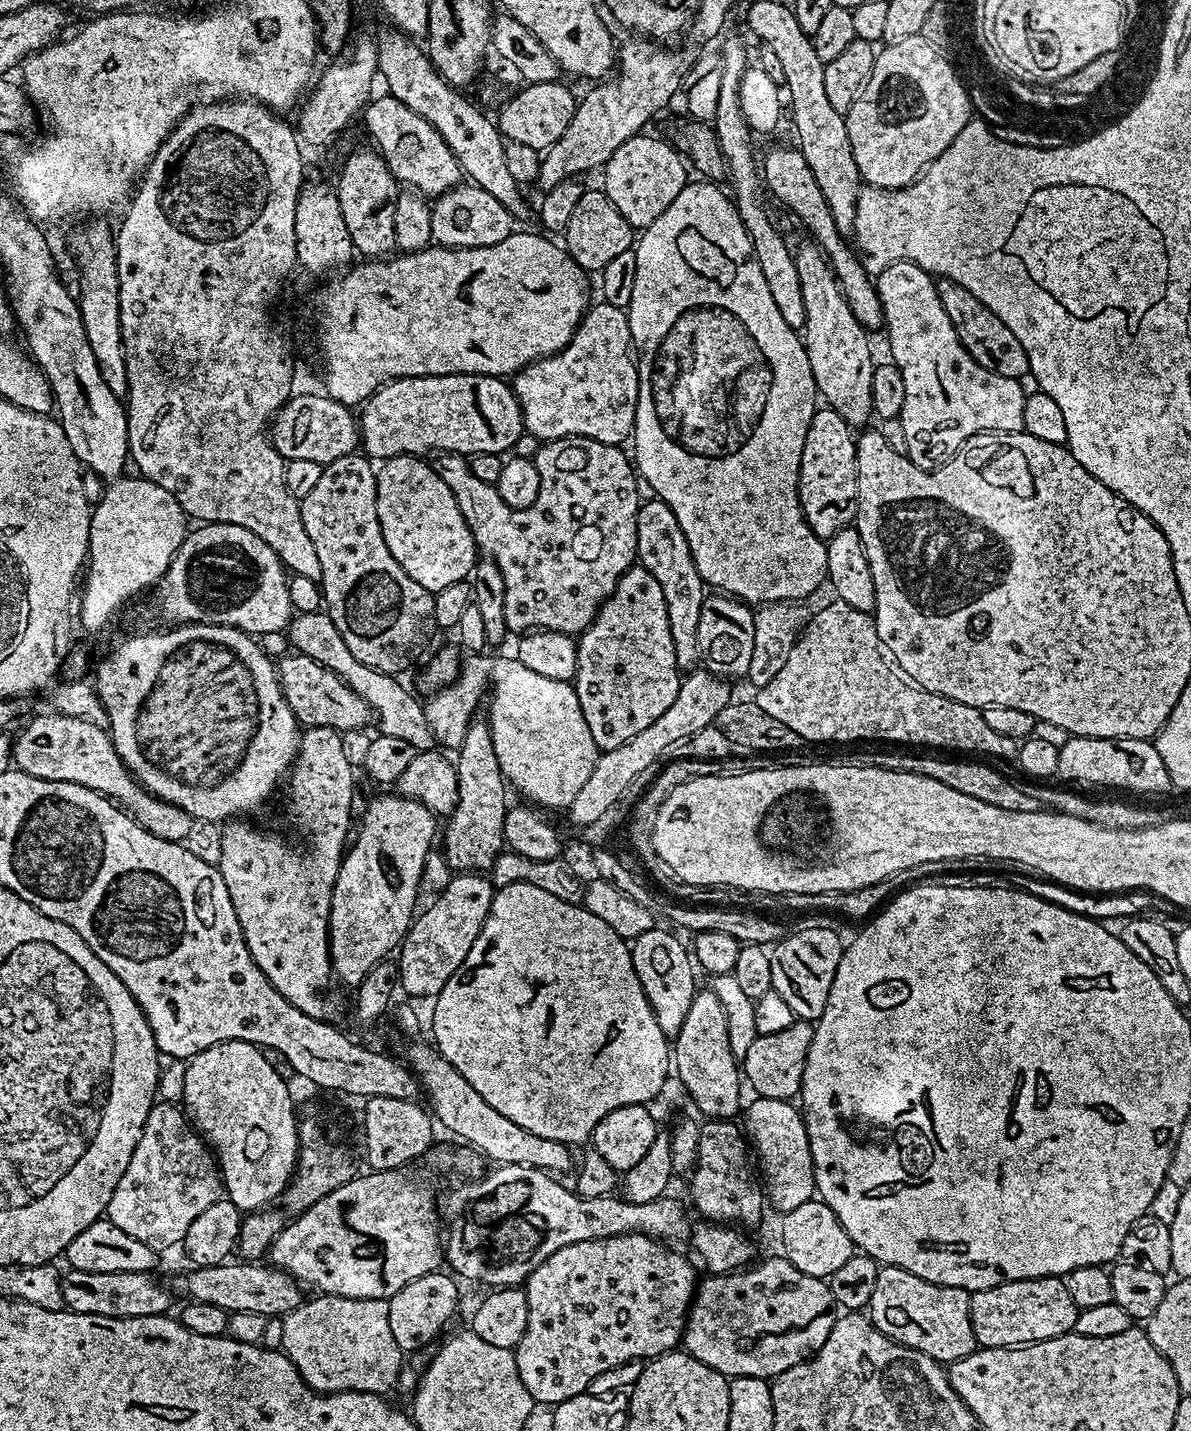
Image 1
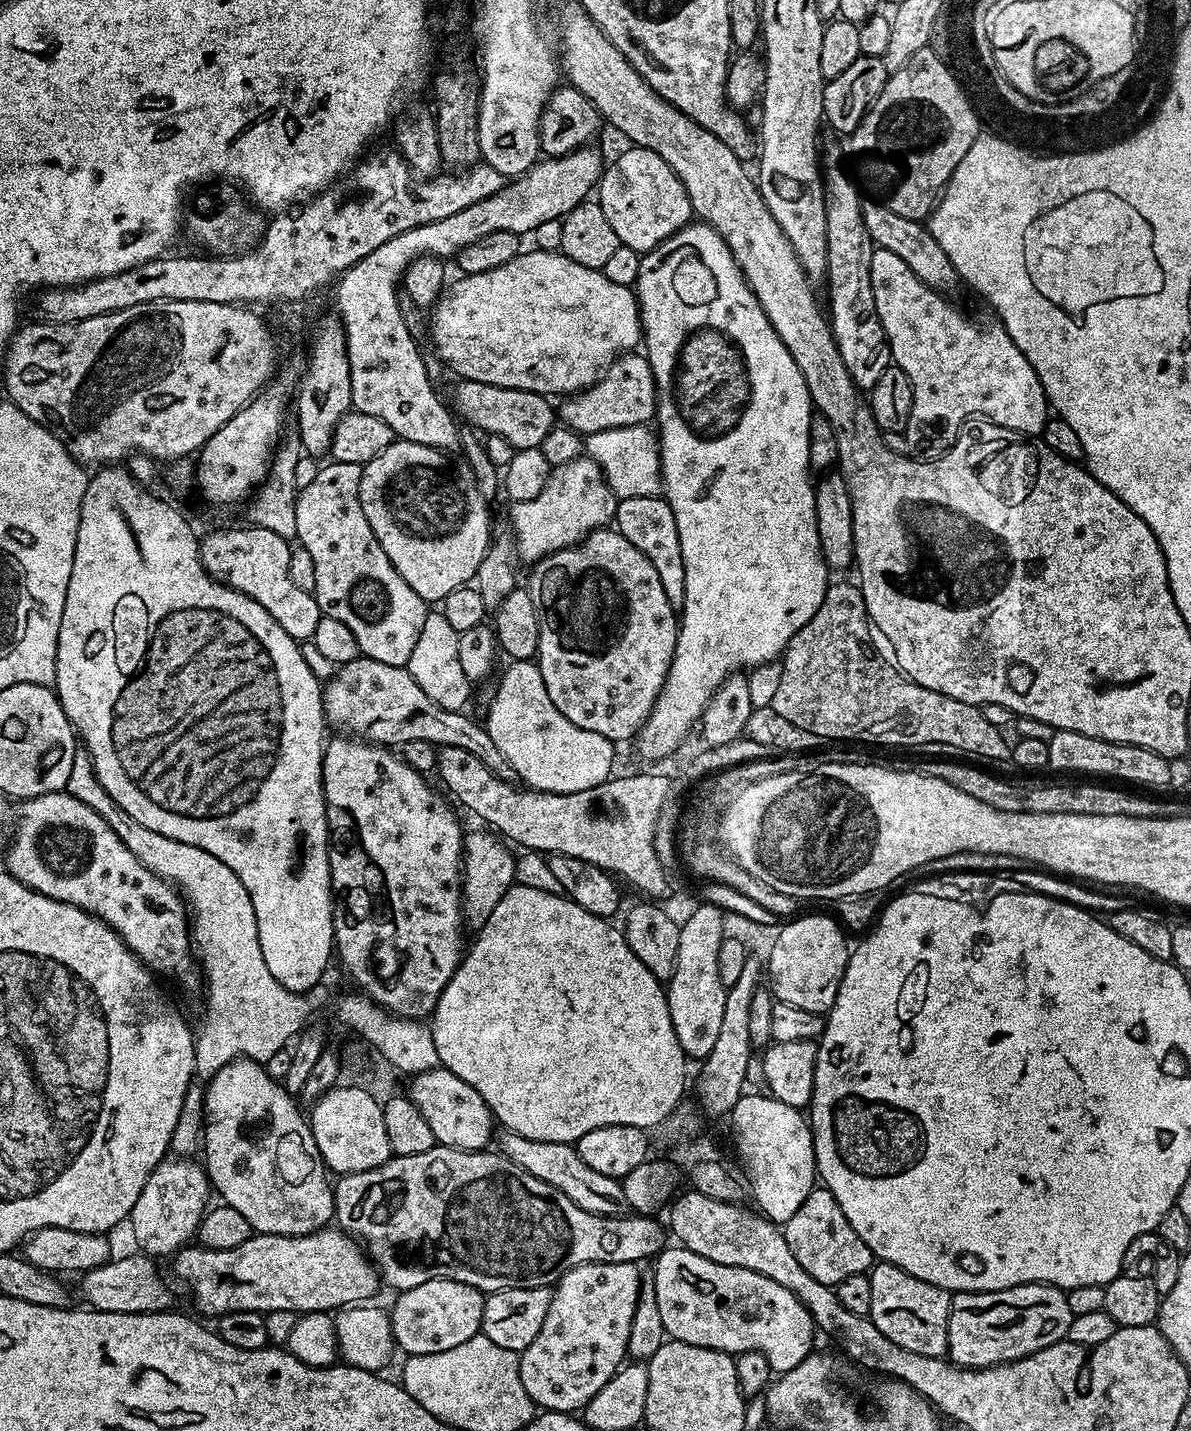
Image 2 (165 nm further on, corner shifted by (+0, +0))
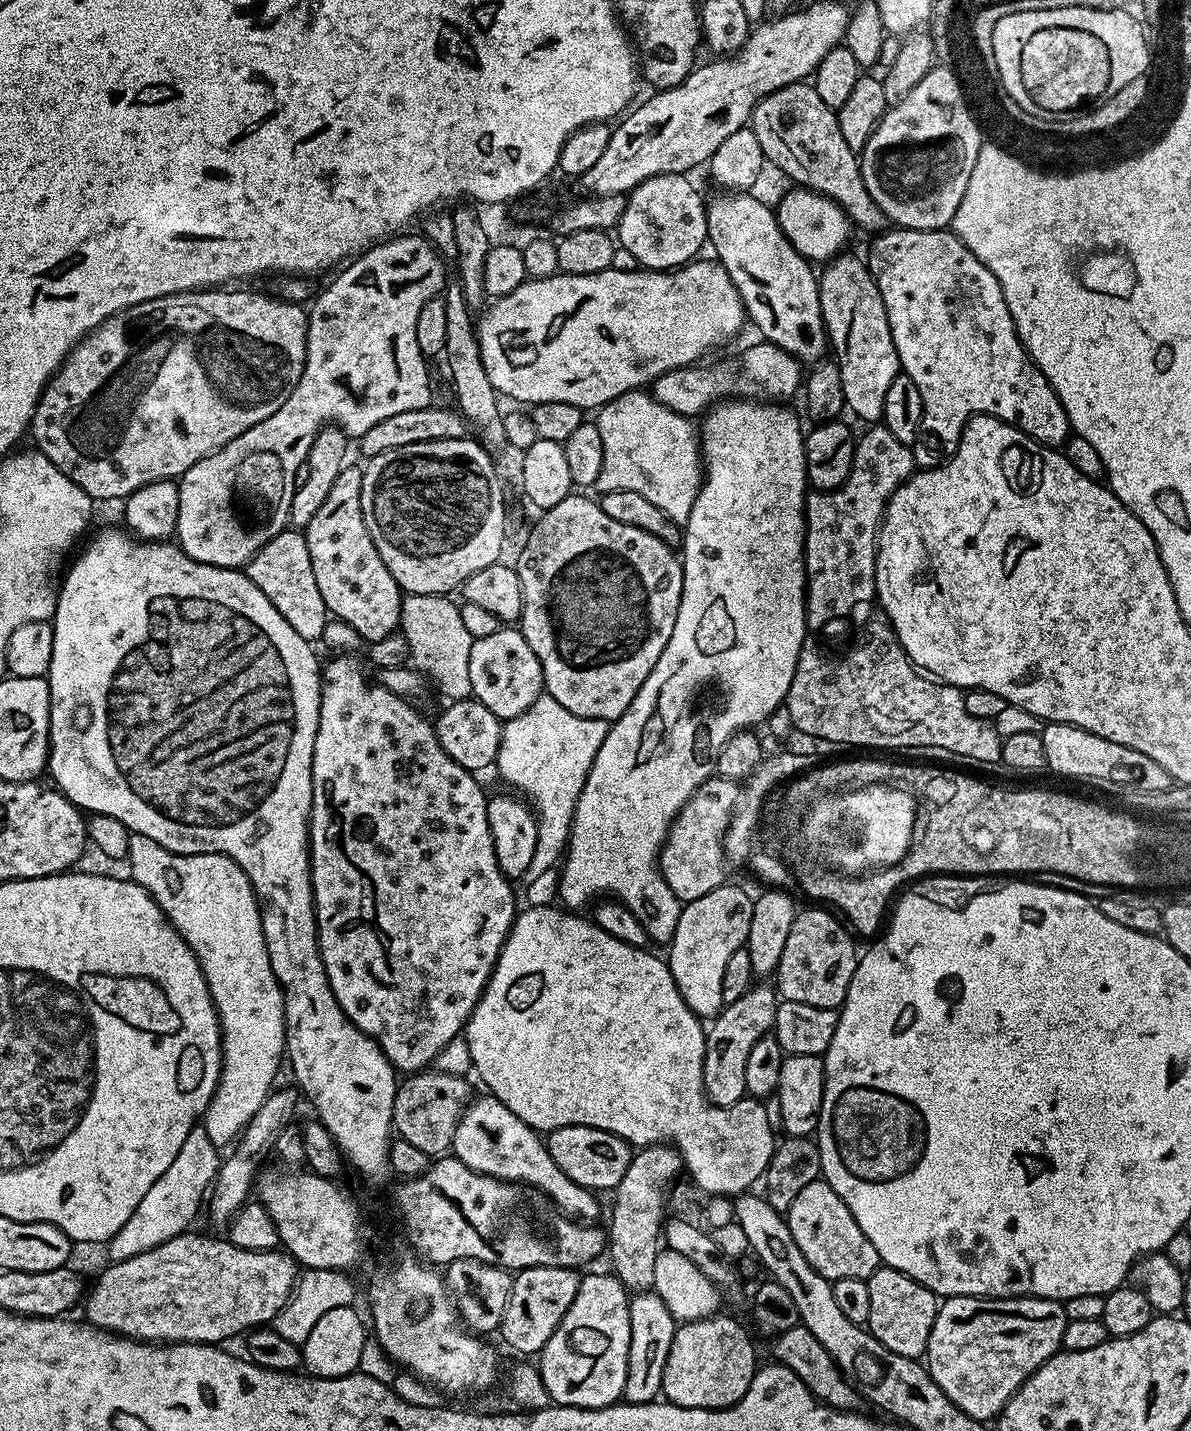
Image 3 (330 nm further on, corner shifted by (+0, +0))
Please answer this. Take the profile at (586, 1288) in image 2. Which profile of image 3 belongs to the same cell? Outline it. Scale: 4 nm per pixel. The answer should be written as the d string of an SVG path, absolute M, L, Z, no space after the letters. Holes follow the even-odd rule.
M592 1272L581 1279L578 1294L570 1304L570 1310L566 1310L566 1318L558 1322L558 1330L550 1334L550 1342L546 1342L546 1346L538 1353L541 1380L553 1405L566 1408L609 1408L623 1397L630 1358L630 1293L615 1274L605 1272Z

